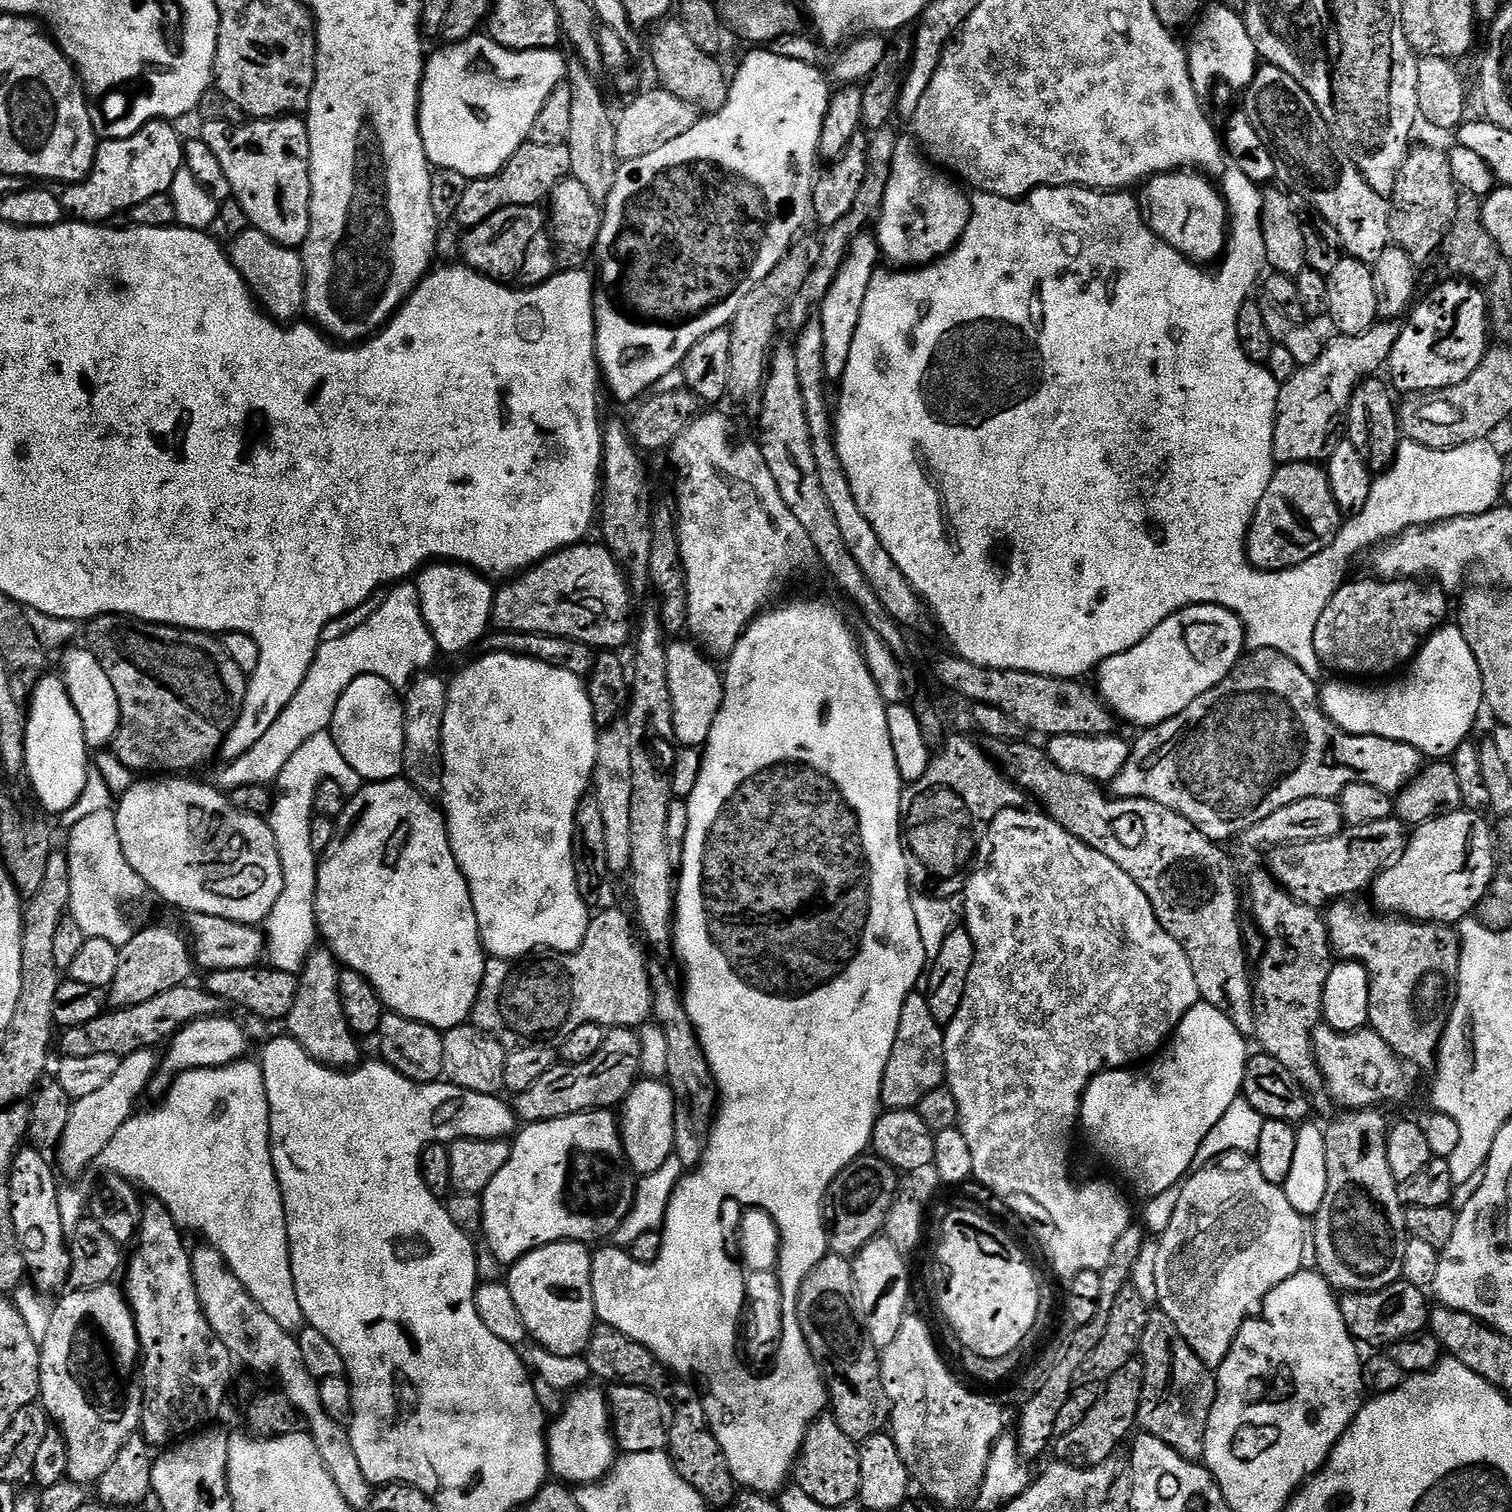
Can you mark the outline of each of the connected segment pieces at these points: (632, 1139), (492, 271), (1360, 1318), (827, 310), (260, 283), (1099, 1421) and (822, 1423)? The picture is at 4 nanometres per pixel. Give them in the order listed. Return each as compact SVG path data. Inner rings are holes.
M641 1079L624 1099L618 1116L620 1137L624 1143L628 1166L637 1177L643 1178L662 1170L665 1162L673 1156L675 1105L672 1089L664 1080Z
M514 206L506 210L498 210L486 222L467 229L462 236L462 260L473 272L487 276L497 282L512 282L522 270L522 261L526 258L526 250L535 236L541 235L546 228L546 212L543 207Z
M1401 1278L1377 1292L1353 1292L1341 1295L1339 1302L1342 1318L1350 1330L1352 1339L1361 1345L1373 1344L1376 1347L1374 1349L1380 1350L1403 1340L1411 1340L1413 1336L1421 1335L1428 1328L1430 1303L1428 1304L1424 1296L1427 1296L1425 1289L1410 1286L1410 1282Z
M865 230L858 238L854 238L838 270L838 278L834 278L834 286L830 286L818 309L818 318L822 322L826 378L829 382L839 382L846 374L846 362L850 362L850 350L854 346L854 334L858 334L858 321L862 319L862 306L866 306L866 290L870 290L870 282L878 274L876 263L882 260L880 241L870 233Z
M249 227L231 241L230 259L263 311L277 322L292 322L304 312L304 258L295 248L274 242L266 234Z
M1139 1359L1126 1362L1126 1366L1122 1366L1122 1370L1118 1370L1118 1374L1114 1374L1103 1385L1100 1400L1090 1410L1090 1414L1086 1414L1086 1418L1082 1418L1082 1422L1078 1422L1074 1430L1061 1432L1055 1437L1055 1459L1059 1463L1069 1464L1075 1468L1093 1468L1099 1464L1109 1463L1113 1459L1112 1455L1119 1450L1120 1443L1124 1439L1127 1441L1137 1427L1136 1415L1143 1385L1143 1363Z
M822 1414L804 1436L804 1445L794 1465L794 1484L806 1498L818 1502L818 1506L826 1506L830 1510L844 1508L847 1504L855 1505L860 1499L861 1482L860 1450L857 1441L846 1438L842 1434L842 1426L838 1426L836 1417Z

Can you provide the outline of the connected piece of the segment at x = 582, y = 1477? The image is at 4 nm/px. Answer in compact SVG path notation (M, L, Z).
M591 1386L573 1391L560 1417L551 1421L546 1432L548 1467L557 1481L568 1486L596 1484L612 1471L618 1459L618 1449L610 1427L608 1398L603 1391Z

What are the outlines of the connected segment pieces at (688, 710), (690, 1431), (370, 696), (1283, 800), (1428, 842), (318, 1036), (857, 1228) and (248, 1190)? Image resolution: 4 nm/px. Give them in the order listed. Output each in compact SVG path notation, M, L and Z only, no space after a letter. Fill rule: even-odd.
M680 638L667 645L668 650L668 681L672 695L672 717L674 726L671 735L676 735L676 744L686 748L703 749L710 738L710 730L714 726L714 718L718 718L718 710L724 701L724 677L721 669L715 668L713 661L695 643Z
M680 1404L676 1408L676 1413L671 1413L670 1423L668 1425L668 1453L672 1460L672 1465L676 1470L684 1470L682 1478L688 1485L694 1486L698 1490L700 1496L711 1509L716 1508L727 1509L731 1507L732 1501L736 1497L736 1483L732 1479L732 1472L729 1470L729 1464L726 1462L725 1454L717 1442L716 1436L711 1432L707 1436L700 1436L700 1431L696 1432L697 1428L701 1426L697 1423L698 1412L692 1408L687 1408L686 1405Z
M359 676L346 686L330 729L342 758L365 782L394 780L404 770L404 706L401 693L384 676Z
M1269 648L1249 651L1239 660L1232 672L1224 677L1222 682L1215 684L1209 692L1202 694L1198 699L1192 700L1190 706L1186 706L1182 710L1182 714L1169 716L1166 722L1145 727L1141 731L1144 733L1137 738L1136 744L1134 740L1131 745L1126 766L1122 766L1122 770L1110 782L1111 795L1116 798L1146 798L1150 802L1158 802L1158 806L1166 806L1170 810L1182 814L1182 818L1194 822L1194 826L1198 826L1198 830L1202 830L1202 834L1206 834L1206 838L1225 842L1224 840L1230 839L1231 836L1243 837L1244 832L1250 830L1250 826L1262 822L1264 818L1270 818L1270 814L1274 814L1274 810L1282 810L1282 806L1290 806L1290 802L1298 802L1302 798L1336 798L1339 797L1342 790L1346 790L1346 786L1351 784L1378 786L1378 790L1382 790L1387 796L1395 797L1420 775L1422 754L1414 746L1401 740L1391 740L1381 736L1355 736L1338 727L1321 708L1320 688L1316 683L1314 677L1306 674L1306 670L1302 670L1302 666L1298 666L1298 662L1286 658L1286 654L1275 652Z
M1459 810L1416 826L1403 854L1372 881L1375 907L1396 918L1445 926L1459 925L1473 915L1498 871L1494 828L1484 819L1479 812Z
M320 946L313 951L303 972L299 973L300 989L286 1021L286 1032L310 1054L310 1058L314 1058L314 1062L333 1070L348 1070L361 1063L361 1041L342 1014L342 1002L338 998L340 973L338 961L327 947Z
M865 1154L853 1160L836 1175L831 1189L824 1196L824 1227L828 1229L828 1246L833 1256L855 1258L872 1240L877 1239L884 1231L884 1223L892 1209L898 1193L901 1191L901 1177L895 1168L875 1154Z
M244 1058L234 1064L225 1064L222 1068L193 1068L191 1072L179 1073L171 1081L167 1089L164 1101L157 1108L152 1108L149 1112L141 1111L134 1114L126 1121L114 1134L114 1138L104 1148L98 1164L108 1172L117 1172L121 1181L127 1182L137 1189L149 1192L149 1197L155 1198L159 1203L166 1206L166 1210L174 1218L174 1222L181 1230L188 1228L192 1232L197 1232L200 1236L205 1236L207 1243L220 1253L220 1257L228 1264L228 1268L246 1286L246 1290L282 1326L290 1333L296 1334L305 1327L306 1321L302 1314L302 1306L298 1306L298 1290L294 1290L294 1274L292 1273L292 1263L290 1262L290 1250L288 1249L288 1219L284 1213L284 1195L280 1192L280 1183L274 1170L272 1161L272 1147L270 1146L270 1110L268 1109L268 1091L264 1085L264 1071L259 1063L251 1059Z

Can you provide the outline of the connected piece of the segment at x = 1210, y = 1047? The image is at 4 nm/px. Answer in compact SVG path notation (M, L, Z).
M1203 1002L1198 1003L1188 1011L1186 1018L1182 1018L1182 1022L1177 1026L1176 1031L1172 1033L1163 1051L1151 1061L1151 1064L1153 1063L1152 1069L1141 1067L1139 1070L1103 1072L1089 1082L1088 1088L1085 1090L1084 1097L1080 1103L1079 1127L1082 1129L1082 1132L1088 1135L1088 1140L1092 1143L1093 1150L1106 1163L1120 1168L1121 1174L1144 1195L1144 1198L1151 1198L1162 1194L1166 1190L1177 1187L1193 1171L1196 1155L1206 1138L1206 1134L1210 1134L1210 1130L1214 1130L1214 1126L1218 1126L1218 1118L1222 1118L1222 1114L1226 1114L1226 1110L1230 1110L1230 1102L1234 1102L1241 1095L1244 1086L1244 1071L1248 1065L1250 1055L1248 1044L1249 1041L1234 1026L1234 1022L1230 1022L1230 1018L1226 1018L1226 1014L1222 1014L1222 1010L1214 1010L1214 1006Z

